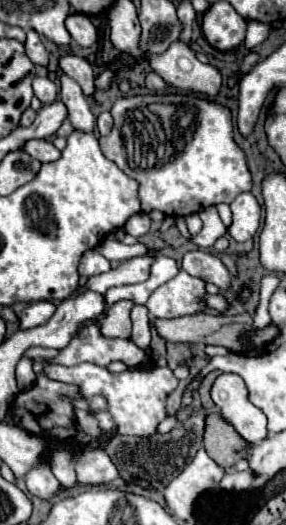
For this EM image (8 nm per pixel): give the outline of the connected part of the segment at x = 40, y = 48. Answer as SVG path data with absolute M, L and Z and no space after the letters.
M27 32L27 42L25 42L25 50L27 50L27 56L31 58L33 64L39 64L39 66L47 66L49 64L49 52L45 50L41 38L37 32Z

